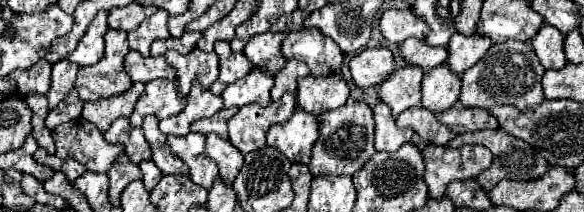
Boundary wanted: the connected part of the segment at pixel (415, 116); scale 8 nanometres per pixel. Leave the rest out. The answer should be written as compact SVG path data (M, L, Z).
M414 106L410 110L404 110L396 118L398 128L414 128L416 134L420 134L428 144L448 144L448 140L454 138L448 126L440 124L436 120L436 114L428 108Z

